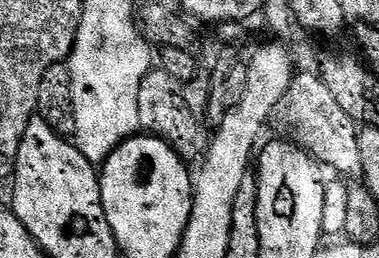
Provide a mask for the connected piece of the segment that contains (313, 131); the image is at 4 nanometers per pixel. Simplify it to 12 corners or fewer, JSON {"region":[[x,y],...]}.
{"region":[[293,78],[267,130],[317,164],[360,171],[340,110]]}

